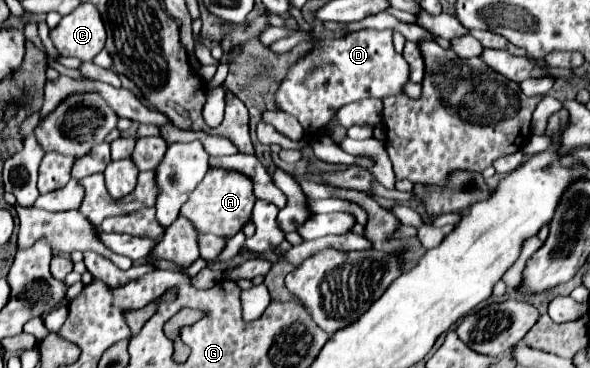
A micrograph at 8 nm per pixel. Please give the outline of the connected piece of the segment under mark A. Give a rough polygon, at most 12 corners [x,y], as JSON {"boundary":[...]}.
{"boundary":[[211,169],[181,207],[197,233],[231,239],[251,219],[251,179]]}

